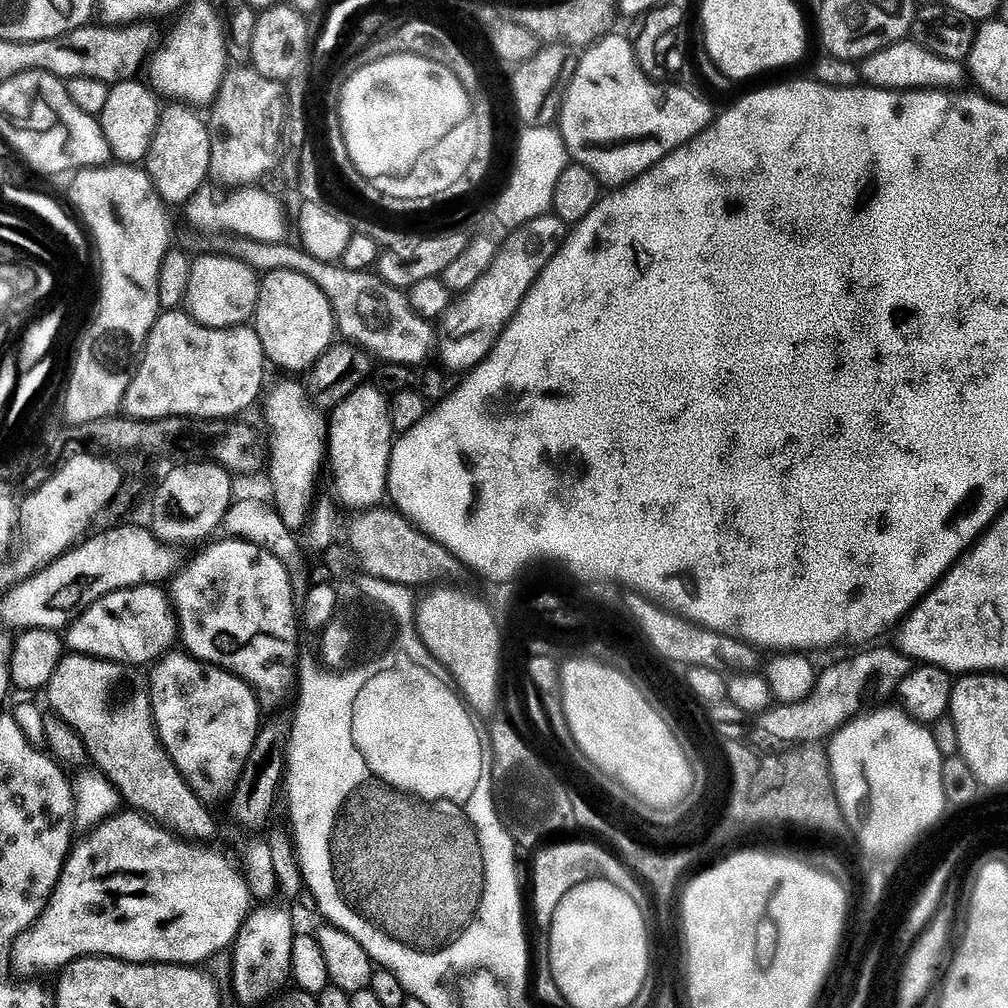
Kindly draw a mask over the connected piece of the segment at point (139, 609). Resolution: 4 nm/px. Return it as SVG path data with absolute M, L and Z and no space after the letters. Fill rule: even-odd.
M104 596L69 623L66 644L73 653L97 656L99 660L152 666L175 649L172 647L178 644L181 636L182 624L172 600L166 604L108 604Z

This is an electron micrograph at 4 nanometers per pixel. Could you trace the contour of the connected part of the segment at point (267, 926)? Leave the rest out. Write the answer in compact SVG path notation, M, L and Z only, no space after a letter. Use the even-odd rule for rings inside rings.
M260 906L260 909L249 913L232 948L232 984L237 998L246 1006L256 1006L268 999L271 1001L291 981L296 937L294 921L287 909L268 907L272 906Z

